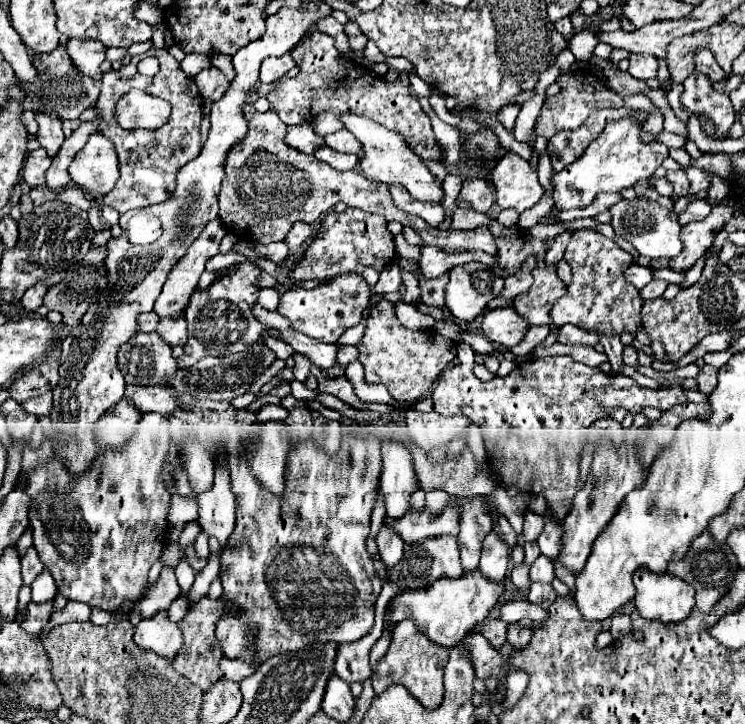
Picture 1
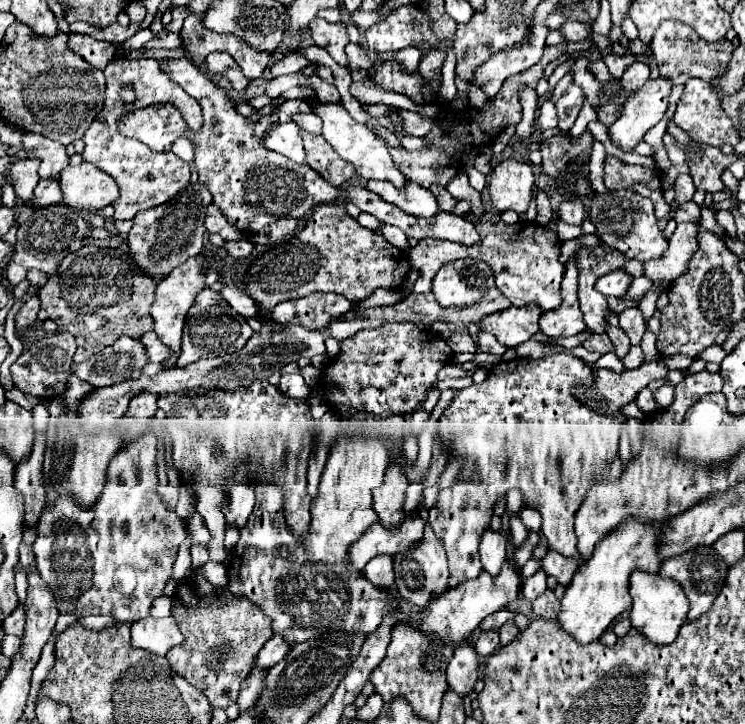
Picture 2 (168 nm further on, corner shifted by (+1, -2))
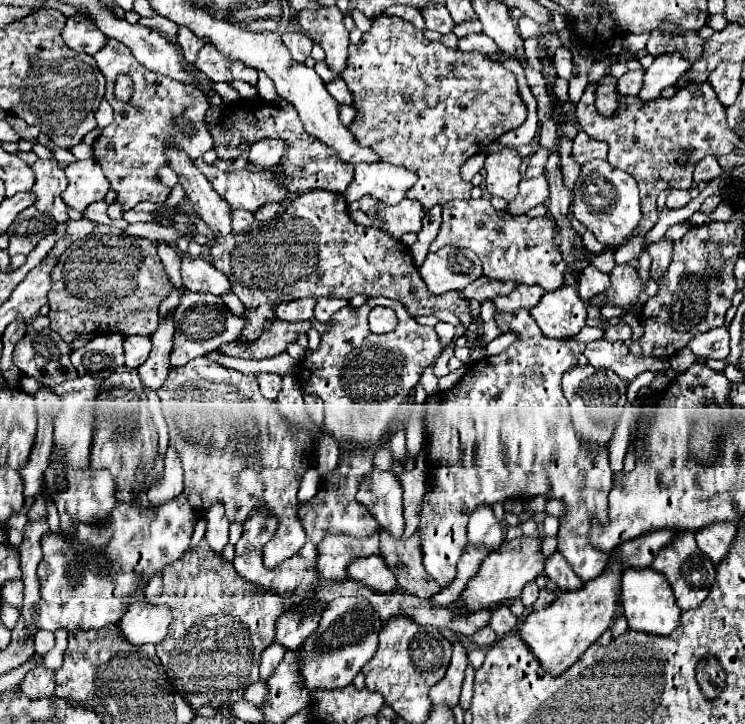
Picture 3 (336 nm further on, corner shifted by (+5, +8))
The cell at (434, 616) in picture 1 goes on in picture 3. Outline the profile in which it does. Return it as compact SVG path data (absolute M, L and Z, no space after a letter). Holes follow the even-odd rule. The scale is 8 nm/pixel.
M517 538L517 540L505 540L501 544L499 552L493 552L481 562L477 574L469 580L465 590L459 596L459 606L465 612L477 612L483 608L495 608L499 604L505 604L509 600L519 598L525 582L535 580L543 568L545 568L545 558L539 554L541 540L535 538Z

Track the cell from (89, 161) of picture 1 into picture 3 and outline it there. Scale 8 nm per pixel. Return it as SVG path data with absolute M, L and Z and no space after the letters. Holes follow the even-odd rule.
M93 158L69 164L65 174L69 178L69 186L63 192L63 202L69 208L83 212L91 202L103 200L109 192L109 180Z

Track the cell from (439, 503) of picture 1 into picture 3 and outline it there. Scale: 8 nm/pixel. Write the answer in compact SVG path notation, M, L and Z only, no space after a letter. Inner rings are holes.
M519 310L517 314L495 314L495 320L501 332L513 330L519 334L519 338L505 352L473 362L451 390L437 392L427 400L429 412L425 416L425 448L431 492L423 496L423 512L419 522L419 530L423 534L425 570L441 584L441 588L449 586L449 582L453 582L457 576L457 562L467 546L469 514L481 504L491 506L495 502L503 502L505 498L531 498L541 494L545 498L557 498L565 504L565 514L559 518L557 550L565 556L583 582L597 578L597 574L601 574L605 568L609 554L599 552L589 544L589 522L591 518L605 522L605 506L613 484L613 472L609 468L607 446L589 446L573 430L569 404L559 386L559 376L577 364L585 344L545 338L527 310Z

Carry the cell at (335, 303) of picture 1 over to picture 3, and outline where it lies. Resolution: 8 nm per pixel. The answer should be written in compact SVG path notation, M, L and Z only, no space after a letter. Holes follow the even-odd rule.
M299 298L291 302L279 302L275 308L275 314L285 320L305 320L315 314L317 298Z

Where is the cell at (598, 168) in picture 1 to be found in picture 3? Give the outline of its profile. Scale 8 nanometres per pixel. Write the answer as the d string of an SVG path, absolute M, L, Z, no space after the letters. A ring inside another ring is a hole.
M661 54L655 56L655 62L651 64L649 70L645 70L645 80L643 80L643 88L639 92L639 98L643 102L649 102L653 98L659 98L663 88L675 86L677 78L687 72L691 66L689 62L685 62L685 58L681 58L681 54Z

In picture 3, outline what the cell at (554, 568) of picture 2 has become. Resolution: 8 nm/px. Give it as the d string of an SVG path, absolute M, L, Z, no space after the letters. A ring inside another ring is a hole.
M551 554L547 560L545 560L545 574L561 588L561 590L577 590L583 582L581 578L573 572L573 568L569 566L569 562L559 554Z

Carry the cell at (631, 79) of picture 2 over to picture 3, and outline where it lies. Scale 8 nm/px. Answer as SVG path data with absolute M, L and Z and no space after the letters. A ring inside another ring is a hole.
M629 70L617 80L617 90L623 96L627 94L637 96L637 92L641 90L641 82L643 82L643 70Z

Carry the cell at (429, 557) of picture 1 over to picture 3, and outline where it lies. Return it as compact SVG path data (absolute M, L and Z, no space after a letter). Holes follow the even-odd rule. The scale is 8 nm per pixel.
M387 530L381 534L381 556L397 578L397 586L405 594L419 598L431 598L441 590L439 582L429 578L423 566L421 532L415 530L409 538L395 538Z

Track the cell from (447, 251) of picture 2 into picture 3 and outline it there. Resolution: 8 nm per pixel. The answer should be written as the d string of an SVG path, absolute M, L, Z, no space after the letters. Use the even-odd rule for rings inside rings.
M487 198L479 200L449 200L443 206L443 222L439 234L429 246L429 252L435 252L447 244L465 246L473 250L483 264L483 274L491 280L513 282L515 286L541 286L545 292L553 292L565 284L565 262L553 246L555 226L549 216L529 218L525 214L501 214L497 212Z

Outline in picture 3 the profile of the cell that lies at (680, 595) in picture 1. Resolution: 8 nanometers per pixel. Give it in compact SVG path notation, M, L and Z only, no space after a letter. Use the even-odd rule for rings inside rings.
M627 568L623 572L621 580L621 604L625 618L629 622L631 630L641 630L647 634L657 634L657 636L667 636L679 626L679 616L681 608L677 608L673 588L669 586L667 578L653 570L653 568Z

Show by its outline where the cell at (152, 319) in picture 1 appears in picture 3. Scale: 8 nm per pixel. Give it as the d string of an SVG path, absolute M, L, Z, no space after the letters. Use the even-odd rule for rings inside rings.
M99 224L89 236L73 242L59 258L51 272L51 290L47 294L51 330L61 334L65 342L73 344L81 334L97 336L117 332L121 336L131 334L153 334L159 320L159 304L165 296L173 292L173 284L157 256L157 244L147 238L127 236L115 226Z

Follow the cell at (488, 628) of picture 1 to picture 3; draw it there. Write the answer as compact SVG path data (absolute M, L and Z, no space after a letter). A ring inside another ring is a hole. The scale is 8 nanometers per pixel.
M483 626L483 628L477 630L471 638L473 638L473 642L479 644L479 646L491 646L491 644L497 640L497 634L493 632L491 626Z

